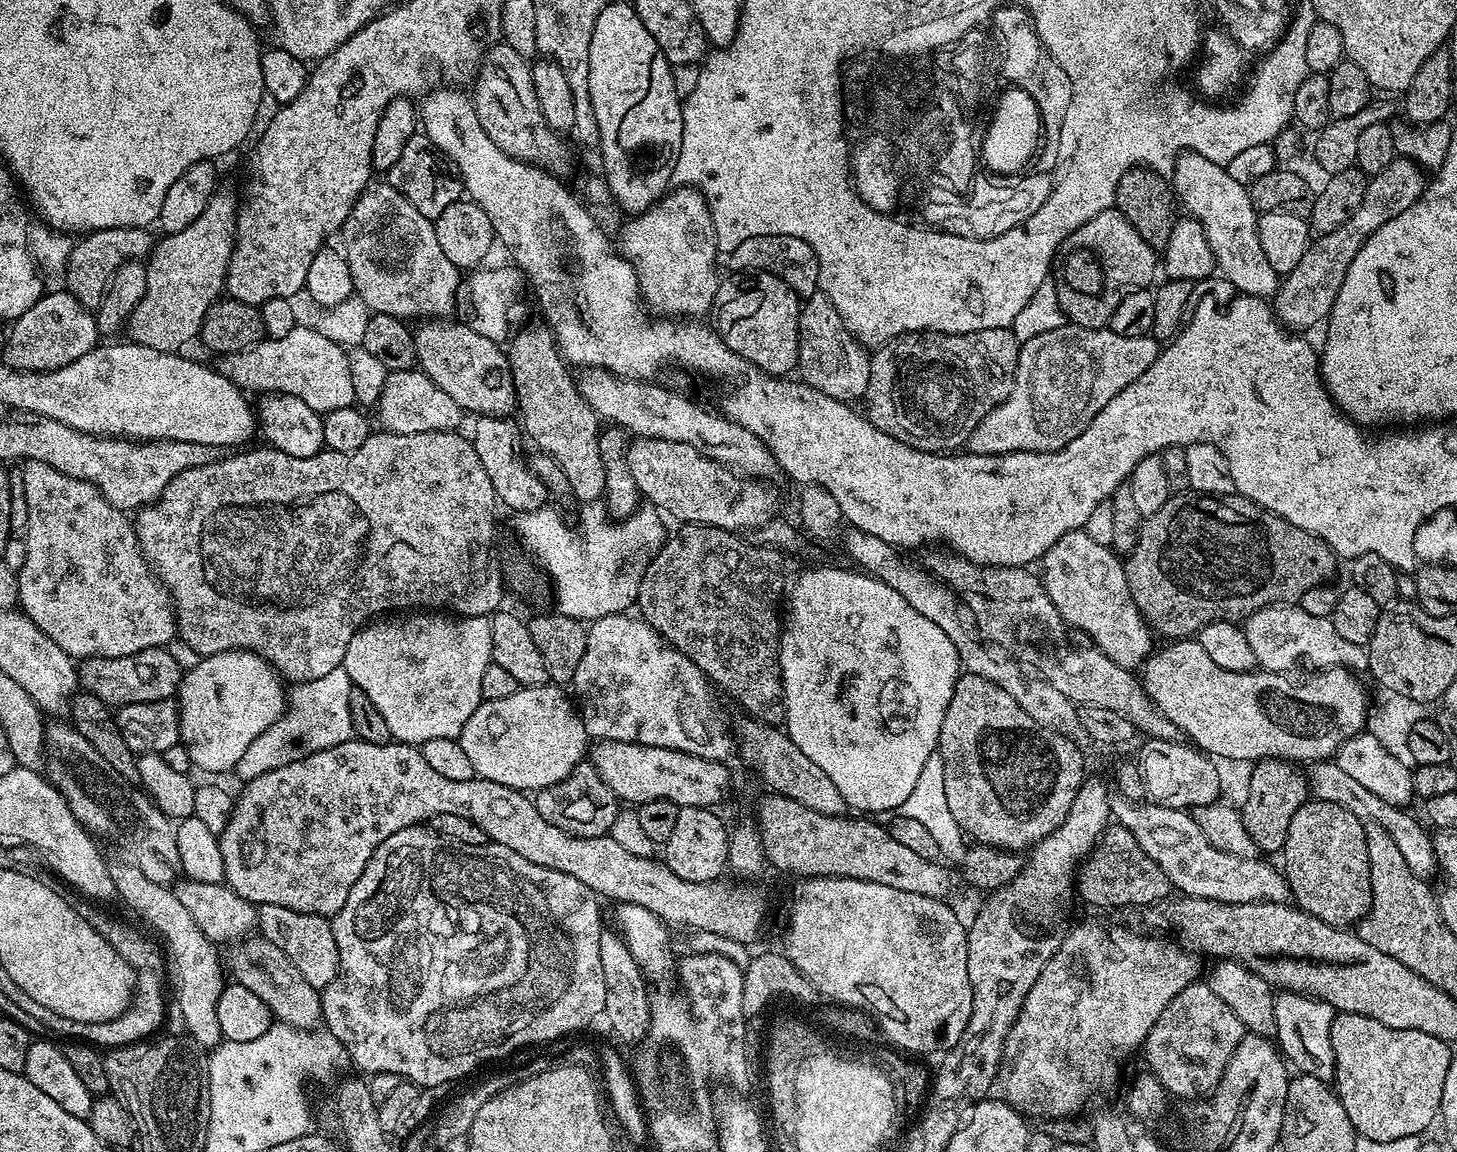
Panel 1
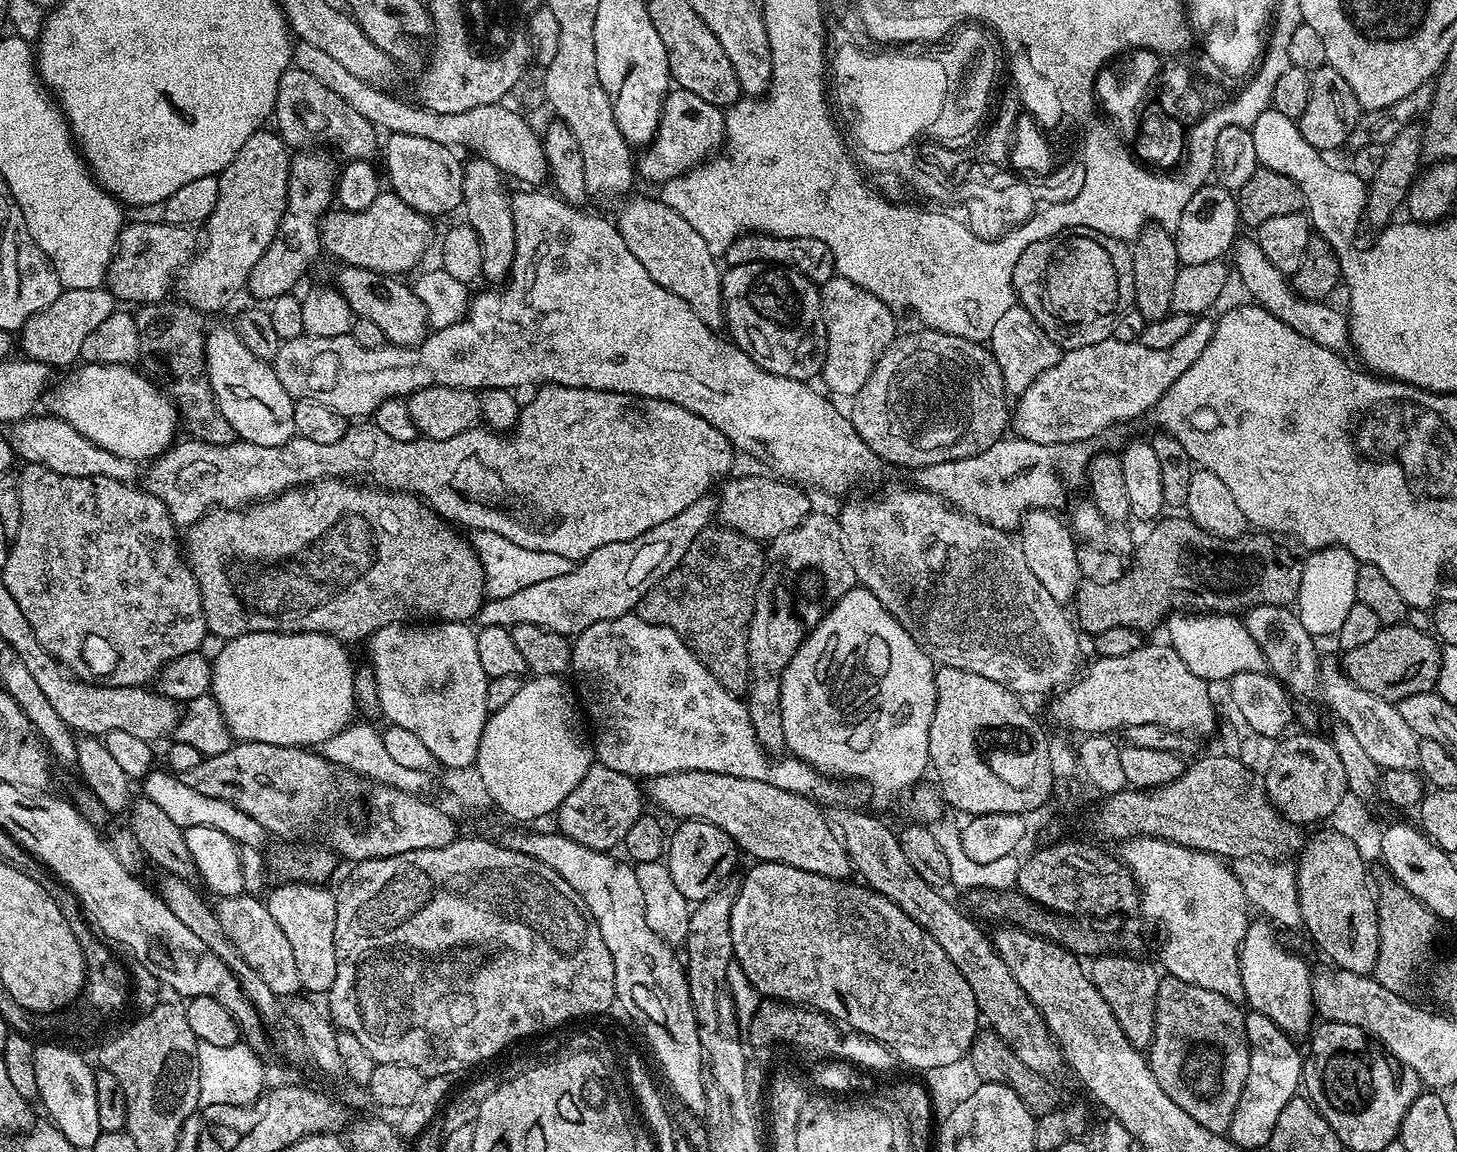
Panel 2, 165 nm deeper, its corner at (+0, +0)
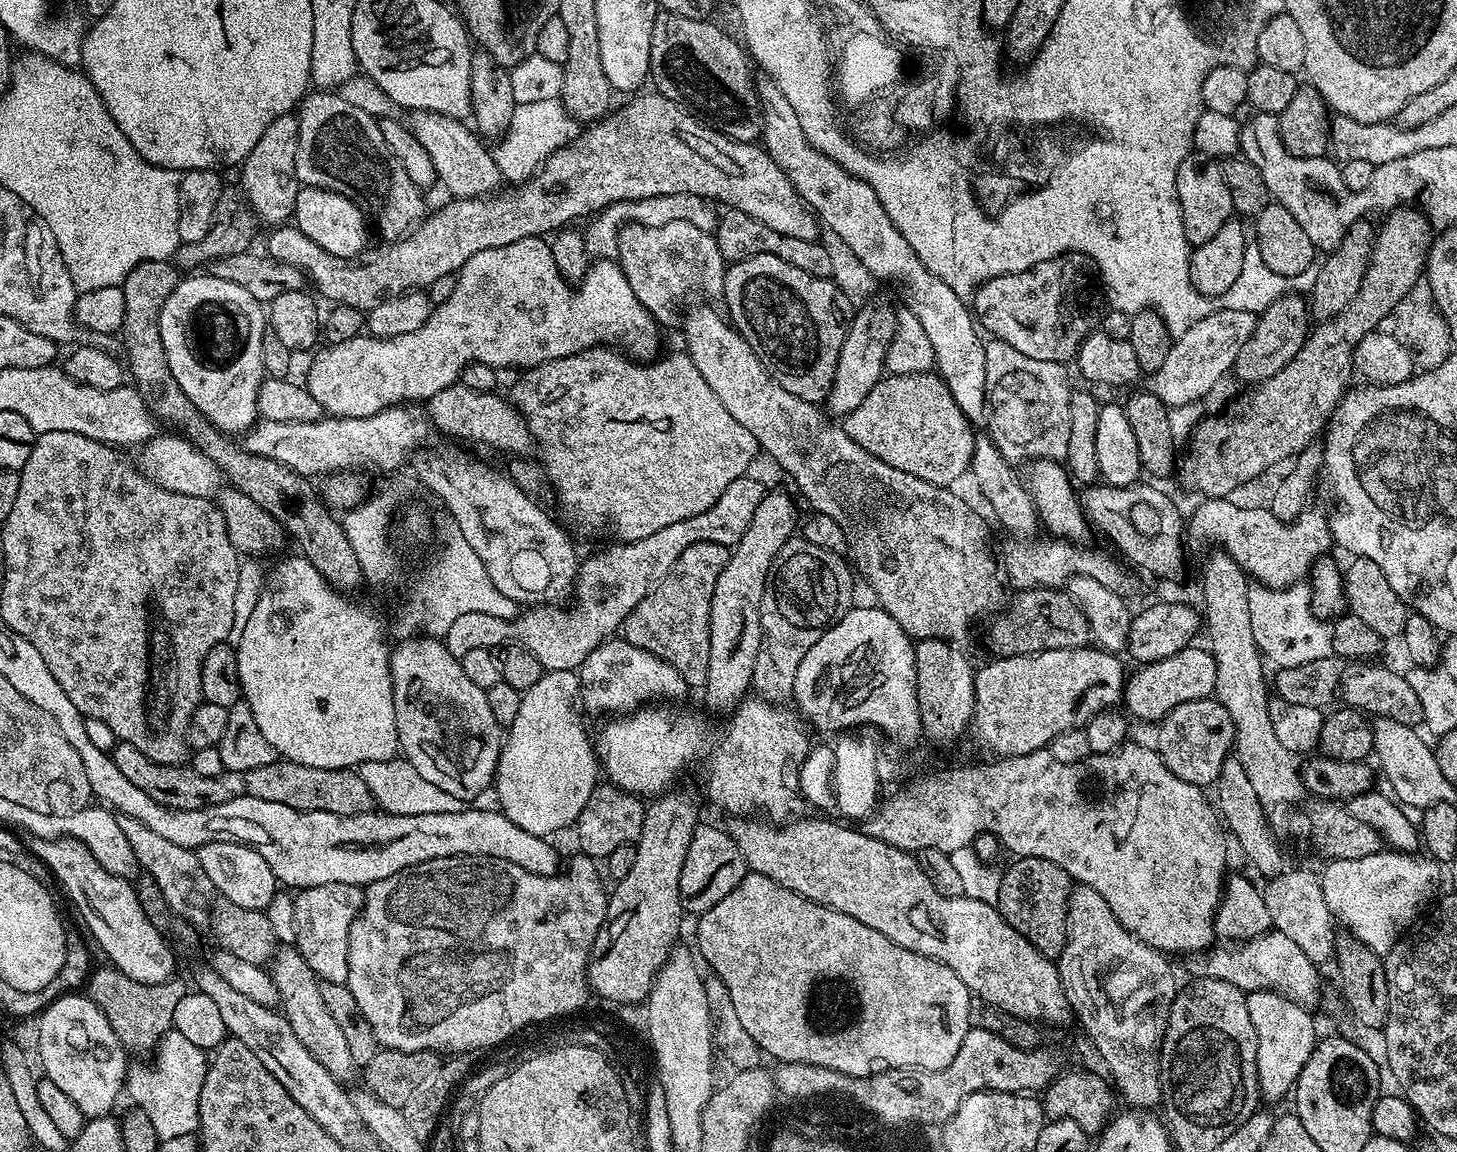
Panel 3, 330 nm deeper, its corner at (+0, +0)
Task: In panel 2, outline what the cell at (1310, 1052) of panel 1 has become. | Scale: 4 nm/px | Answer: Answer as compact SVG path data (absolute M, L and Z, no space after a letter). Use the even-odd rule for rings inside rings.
M1256 919L1249 923L1244 941L1240 943L1240 969L1244 997L1246 1004L1249 1004L1247 1007L1251 1011L1266 1014L1266 1018L1270 1018L1270 1022L1277 1024L1288 1036L1307 1037L1313 1027L1312 1016L1314 1020L1313 969L1308 969L1308 964L1302 957L1287 952L1276 941L1277 929L1267 919Z

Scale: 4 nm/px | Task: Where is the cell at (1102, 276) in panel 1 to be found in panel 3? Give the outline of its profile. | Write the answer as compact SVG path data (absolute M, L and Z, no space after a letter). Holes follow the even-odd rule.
M1067 255L1056 256L1053 260L1038 262L1026 272L1011 272L981 284L974 293L974 301L976 300L974 316L979 327L985 333L988 331L989 337L1005 340L1007 344L1014 346L1014 350L1026 354L1026 358L1038 358L1038 362L1058 362L1067 365L1075 357L1080 343L1094 328L1092 292L1088 289L1083 274L1080 273L1079 262L1081 263L1079 259L1069 258ZM1064 292L1068 292L1068 309L1059 312L1060 303L1064 300Z

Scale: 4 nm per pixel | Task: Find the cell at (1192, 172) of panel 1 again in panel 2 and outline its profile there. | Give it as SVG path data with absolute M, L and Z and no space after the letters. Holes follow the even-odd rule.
M1241 239L1235 245L1234 257L1236 256L1236 268L1234 264L1234 272L1240 275L1240 280L1244 283L1244 288L1249 292L1251 299L1260 307L1266 309L1270 314L1274 314L1274 318L1278 318L1282 322L1286 322L1286 326L1290 326L1294 330L1298 330L1298 334L1302 334L1306 338L1310 338L1314 342L1318 342L1318 346L1326 346L1330 350L1344 354L1349 351L1350 337L1348 334L1348 318L1343 311L1340 312L1336 308L1331 308L1328 302L1317 302L1315 300L1303 299L1297 295L1291 283L1286 279L1285 273L1279 272L1274 266L1274 262L1270 262L1266 258L1266 254L1262 252L1255 239Z

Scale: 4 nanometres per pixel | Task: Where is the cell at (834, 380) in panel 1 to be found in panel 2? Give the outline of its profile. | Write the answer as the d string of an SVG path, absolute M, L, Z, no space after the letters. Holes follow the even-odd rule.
M841 276L830 277L826 283L819 285L819 289L826 322L823 387L833 397L855 398L858 390L866 386L866 378L870 378L878 358L892 345L892 341L898 335L896 320L892 317L895 315L893 309L887 308L878 298L874 298L874 294L854 286Z

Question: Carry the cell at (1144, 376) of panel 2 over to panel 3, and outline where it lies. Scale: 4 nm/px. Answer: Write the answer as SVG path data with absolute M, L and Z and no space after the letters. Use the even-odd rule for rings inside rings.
M1217 307L1202 322L1194 322L1186 334L1175 337L1166 362L1151 373L1150 390L1169 408L1180 408L1183 404L1203 401L1203 396L1223 378L1233 371L1233 364L1239 350L1254 333L1257 313L1250 310L1230 310Z

